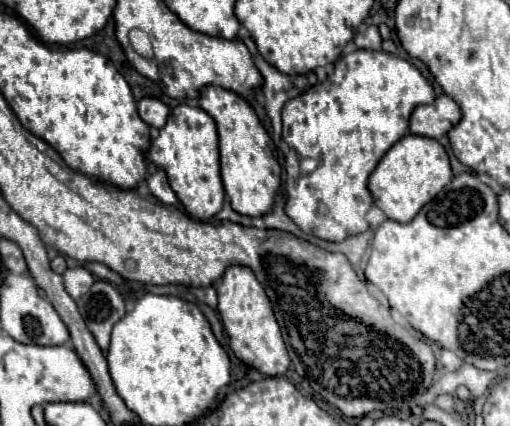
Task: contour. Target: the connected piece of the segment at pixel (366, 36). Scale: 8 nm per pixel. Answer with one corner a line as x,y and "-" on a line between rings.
361,26
355,34
355,46
357,48
367,48
367,50
379,50
381,48
381,34
377,26

